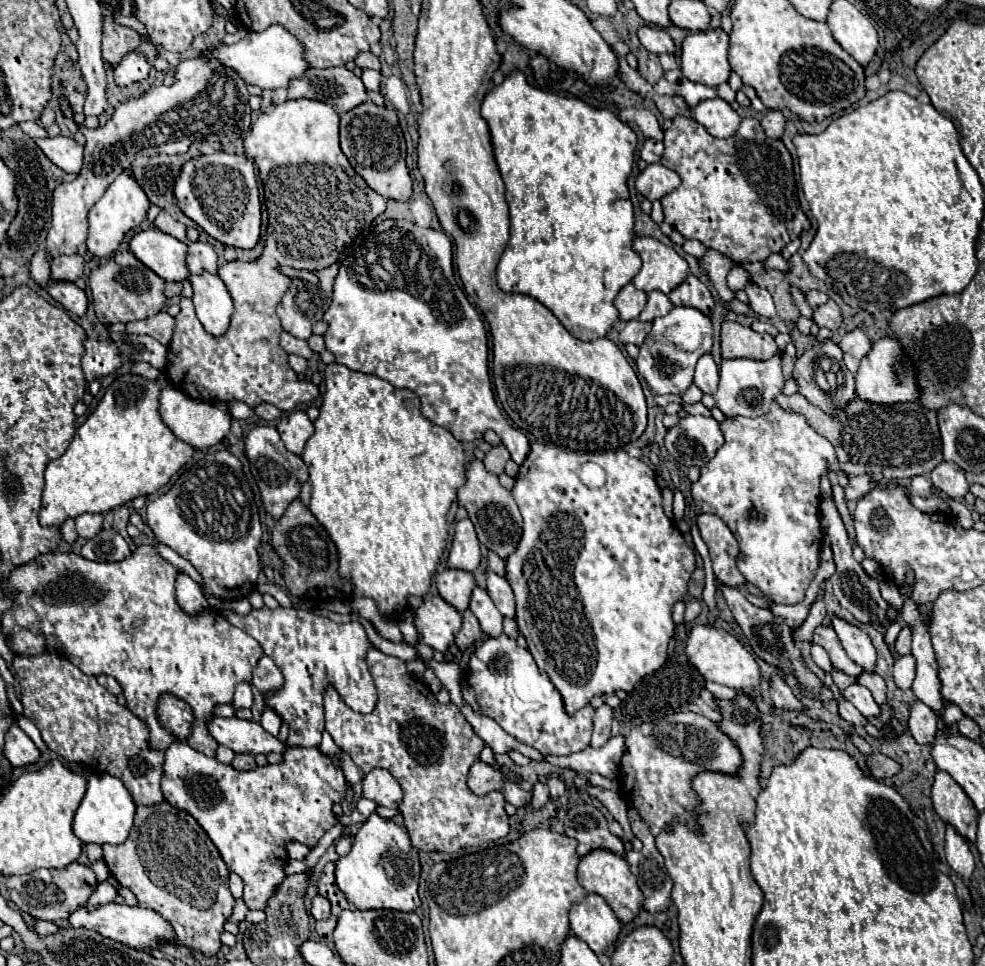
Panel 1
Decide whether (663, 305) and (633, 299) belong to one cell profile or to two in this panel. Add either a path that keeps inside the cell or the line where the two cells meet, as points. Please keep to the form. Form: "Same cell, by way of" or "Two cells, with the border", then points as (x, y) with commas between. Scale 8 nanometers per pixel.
Two cells, with the border (638, 319), (640, 312), (642, 312), (644, 306), (646, 306), (646, 302), (648, 301), (647, 293)

